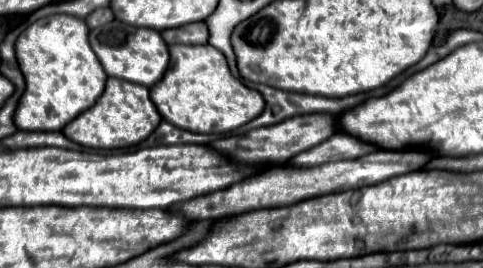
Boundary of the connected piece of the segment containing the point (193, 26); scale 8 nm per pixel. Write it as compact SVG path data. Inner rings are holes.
M189 23L189 25L177 27L177 29L165 29L165 31L161 31L161 37L165 39L167 45L173 45L173 43L201 45L201 43L207 43L209 31L207 31L205 23Z

